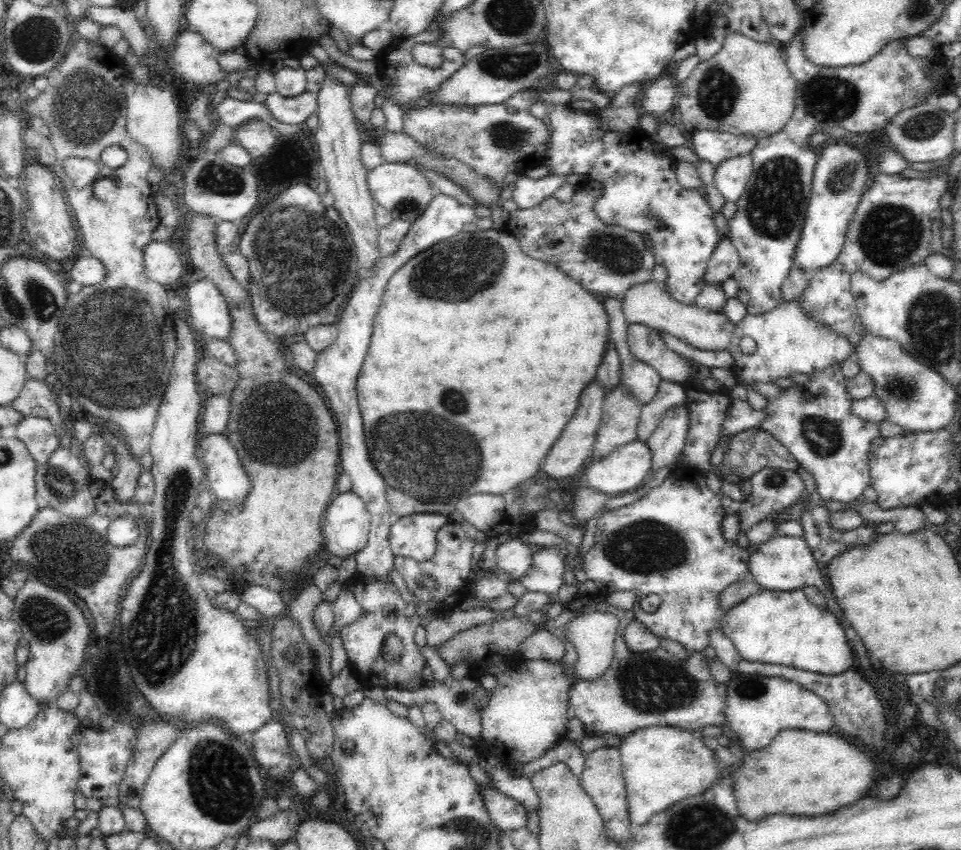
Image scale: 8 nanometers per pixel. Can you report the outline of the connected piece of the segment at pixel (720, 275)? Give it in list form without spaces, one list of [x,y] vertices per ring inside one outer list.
[[[720,236],[720,242],[716,244],[710,260],[707,262],[707,269],[704,273],[705,284],[722,286],[728,278],[733,278],[732,274],[740,266],[740,257],[736,247],[728,236]]]

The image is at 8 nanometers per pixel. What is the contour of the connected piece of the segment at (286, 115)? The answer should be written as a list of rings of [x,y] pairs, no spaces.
[[[305,91],[294,97],[284,97],[279,93],[269,93],[265,101],[266,109],[280,123],[299,124],[319,110],[317,94]]]

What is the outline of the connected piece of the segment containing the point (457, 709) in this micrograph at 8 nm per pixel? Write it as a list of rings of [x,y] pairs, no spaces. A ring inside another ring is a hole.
[[[450,674],[443,681],[436,681],[432,686],[423,685],[416,691],[400,690],[398,687],[386,687],[384,689],[386,699],[396,701],[408,708],[413,706],[421,708],[426,702],[435,703],[443,718],[451,722],[457,732],[463,732],[465,736],[470,736],[476,740],[481,735],[482,730],[481,714],[474,701],[478,686],[481,686],[480,679],[469,676],[454,679]]]

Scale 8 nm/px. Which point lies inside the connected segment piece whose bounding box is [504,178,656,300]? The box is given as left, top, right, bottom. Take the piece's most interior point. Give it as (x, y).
(606, 259)

